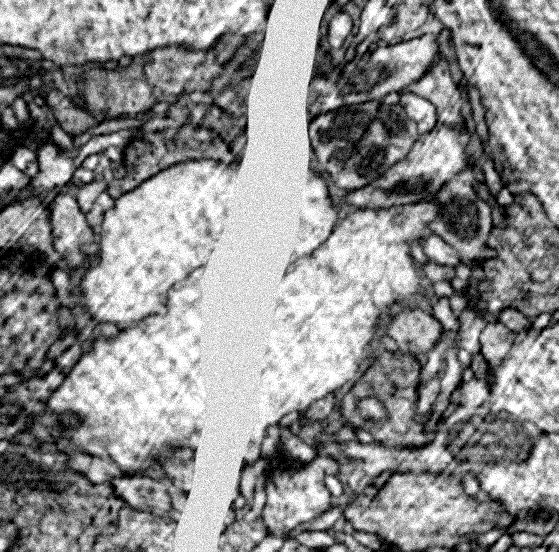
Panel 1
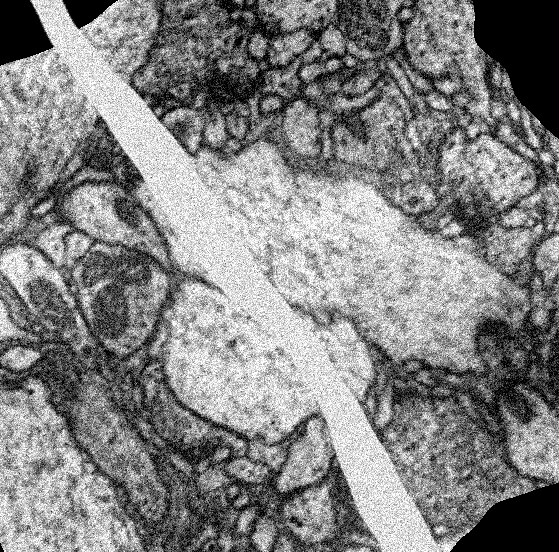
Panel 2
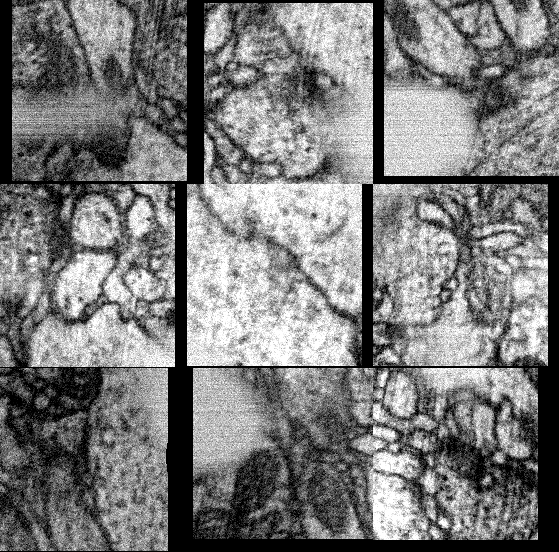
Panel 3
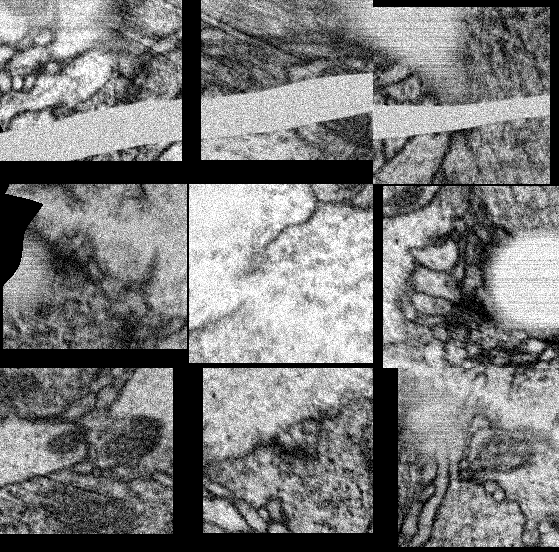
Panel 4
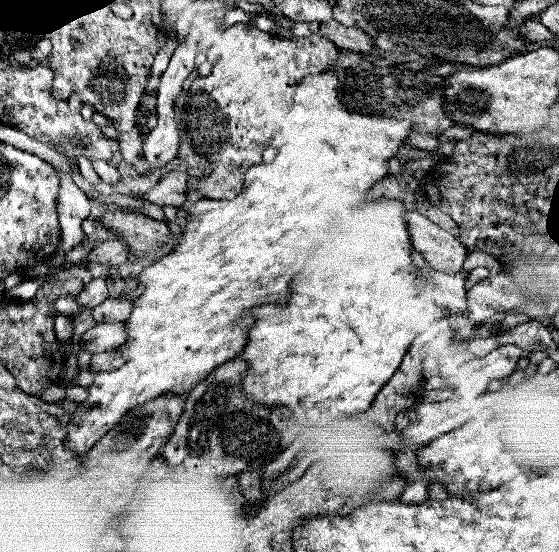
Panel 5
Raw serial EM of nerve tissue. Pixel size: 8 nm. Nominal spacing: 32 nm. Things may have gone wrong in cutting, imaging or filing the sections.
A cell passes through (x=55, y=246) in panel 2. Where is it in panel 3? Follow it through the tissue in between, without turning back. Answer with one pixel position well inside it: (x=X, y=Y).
(x=489, y=36)

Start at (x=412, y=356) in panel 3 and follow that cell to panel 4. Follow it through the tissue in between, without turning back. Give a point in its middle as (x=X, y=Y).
(x=554, y=540)

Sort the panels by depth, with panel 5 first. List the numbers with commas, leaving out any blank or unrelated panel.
5, 4, 3, 2, 1

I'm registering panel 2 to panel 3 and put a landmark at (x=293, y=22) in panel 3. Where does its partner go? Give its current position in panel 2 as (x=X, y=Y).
(x=485, y=273)

